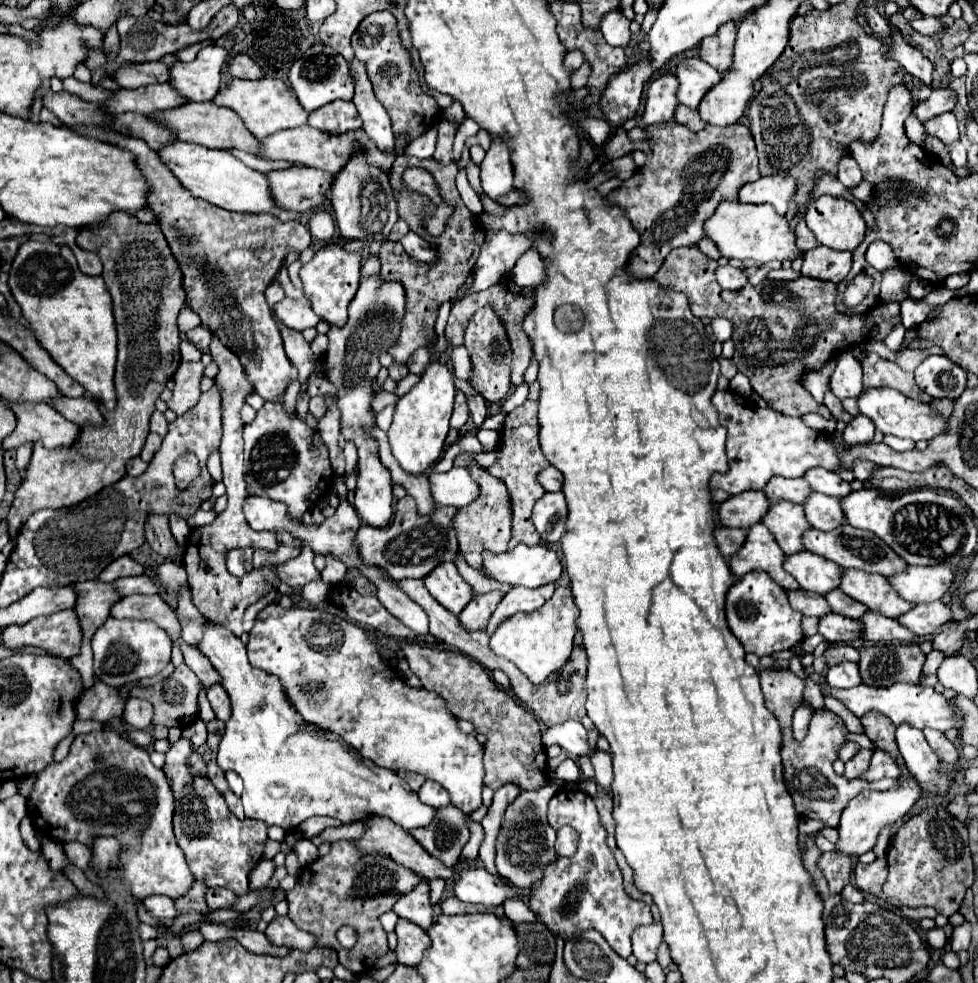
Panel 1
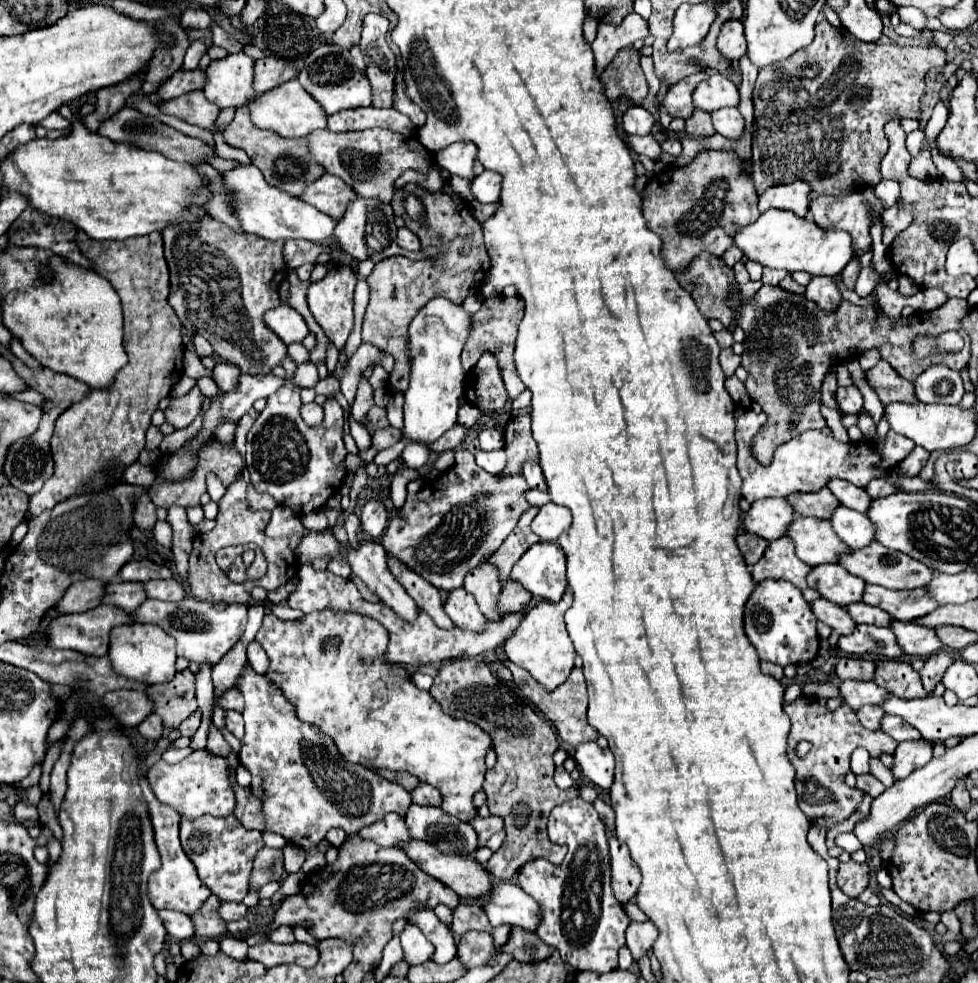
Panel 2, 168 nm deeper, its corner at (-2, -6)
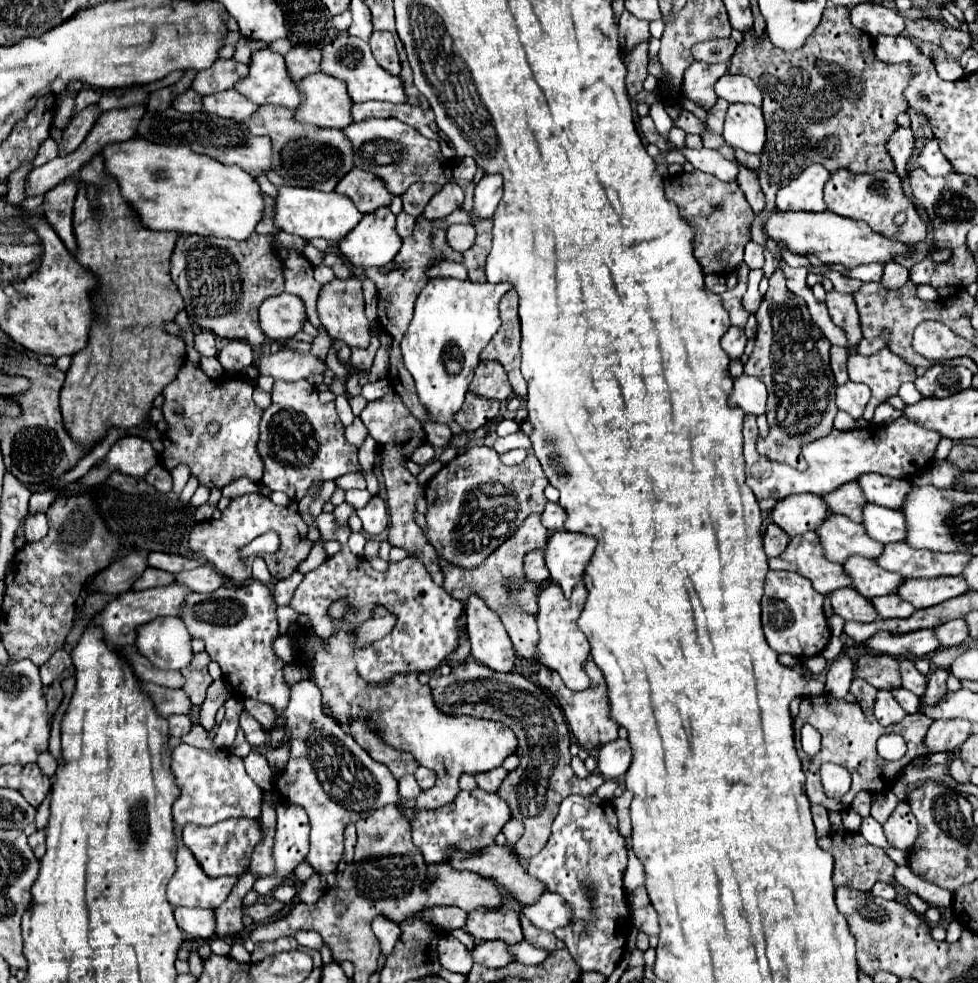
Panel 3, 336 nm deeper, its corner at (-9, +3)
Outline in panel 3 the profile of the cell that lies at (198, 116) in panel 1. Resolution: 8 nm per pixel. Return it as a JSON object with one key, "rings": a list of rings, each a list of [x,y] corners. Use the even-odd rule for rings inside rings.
{"rings":[[[263,105],[253,113],[249,121],[249,131],[253,135],[267,135],[273,141],[273,171],[279,173],[287,185],[311,187],[319,191],[335,191],[341,177],[345,177],[353,167],[353,147],[349,137],[337,129],[323,129],[295,119],[295,109]]]}

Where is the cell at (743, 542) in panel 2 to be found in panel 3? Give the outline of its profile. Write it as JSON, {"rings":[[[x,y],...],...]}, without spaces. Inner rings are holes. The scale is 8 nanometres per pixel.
{"rings":[[[775,523],[767,525],[765,537],[763,537],[763,545],[765,545],[765,553],[767,557],[779,557],[779,553],[785,551],[785,547],[789,545],[789,535]]]}

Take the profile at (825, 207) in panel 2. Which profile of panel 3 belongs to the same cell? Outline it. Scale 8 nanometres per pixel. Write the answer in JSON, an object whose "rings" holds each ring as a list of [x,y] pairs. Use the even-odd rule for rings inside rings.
{"rings":[[[837,169],[825,185],[825,203],[827,209],[847,217],[847,219],[861,219],[873,231],[885,233],[885,237],[901,237],[901,241],[921,243],[927,237],[927,221],[919,215],[915,203],[905,195],[901,187],[901,179],[895,171],[875,171],[875,173],[851,173],[847,169]],[[895,213],[907,213],[907,223],[897,227],[893,223]]]}

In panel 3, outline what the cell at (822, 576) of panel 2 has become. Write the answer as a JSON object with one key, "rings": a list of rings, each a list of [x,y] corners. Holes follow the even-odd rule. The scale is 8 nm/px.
{"rings":[[[849,557],[845,561],[845,573],[853,577],[853,587],[863,593],[863,597],[873,599],[879,595],[891,595],[905,581],[903,575],[885,571],[873,559],[867,557]]]}

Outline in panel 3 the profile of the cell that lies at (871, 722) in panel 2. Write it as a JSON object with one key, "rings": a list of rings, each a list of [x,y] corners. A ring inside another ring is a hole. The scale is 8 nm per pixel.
{"rings":[[[855,677],[851,681],[851,689],[849,691],[857,697],[857,701],[859,701],[861,709],[865,709],[865,713],[873,713],[873,697],[875,697],[877,689],[873,689],[865,679]]]}

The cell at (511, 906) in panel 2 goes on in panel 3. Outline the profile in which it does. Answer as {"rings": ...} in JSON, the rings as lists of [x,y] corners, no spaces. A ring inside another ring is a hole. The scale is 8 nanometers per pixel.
{"rings":[[[543,893],[535,905],[527,905],[521,913],[539,929],[555,931],[559,927],[567,927],[573,921],[573,911],[567,901],[557,893]]]}

